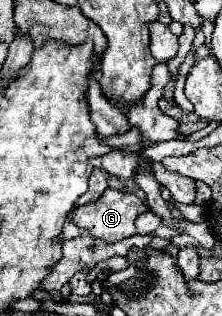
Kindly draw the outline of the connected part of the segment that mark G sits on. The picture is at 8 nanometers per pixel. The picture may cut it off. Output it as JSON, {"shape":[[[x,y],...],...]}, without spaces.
{"shape":[[[108,187],[98,201],[78,207],[72,221],[90,231],[96,239],[120,241],[136,235],[134,221],[146,211],[148,207],[134,193]]]}

